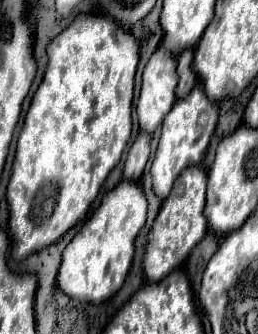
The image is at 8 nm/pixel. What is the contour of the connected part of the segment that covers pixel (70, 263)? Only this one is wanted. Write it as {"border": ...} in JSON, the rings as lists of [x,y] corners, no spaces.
{"border":[[[123,180],[113,190],[105,192],[101,204],[93,210],[91,218],[63,250],[63,262],[57,274],[59,290],[93,304],[109,300],[127,278],[135,256],[135,238],[145,226],[145,218],[147,200],[139,182]]]}

